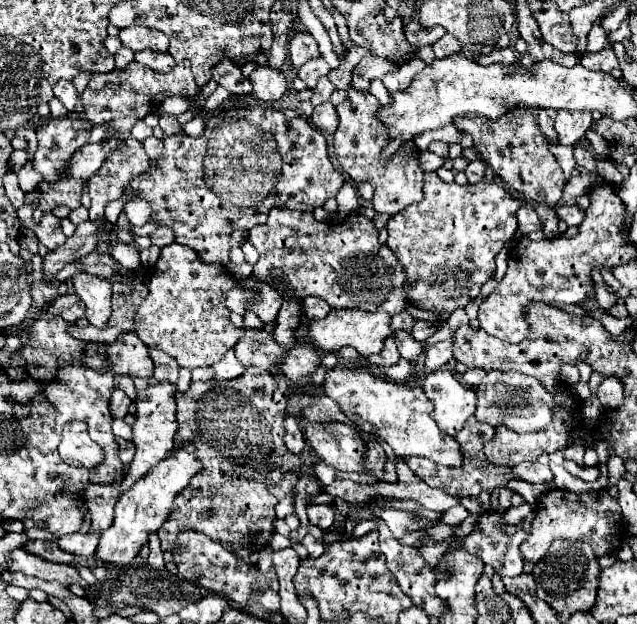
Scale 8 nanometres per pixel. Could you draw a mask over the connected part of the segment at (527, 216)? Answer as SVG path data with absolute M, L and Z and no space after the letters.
M521 206L517 210L517 222L519 222L519 230L523 234L529 234L529 232L535 232L535 230L541 230L541 220L537 216L537 212L531 208L531 206Z

